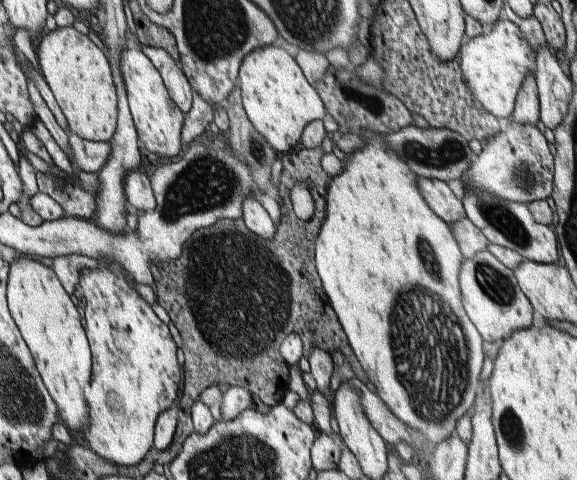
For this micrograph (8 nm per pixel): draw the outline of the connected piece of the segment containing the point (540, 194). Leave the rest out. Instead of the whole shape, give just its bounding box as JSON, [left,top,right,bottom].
[461,118,554,203]

